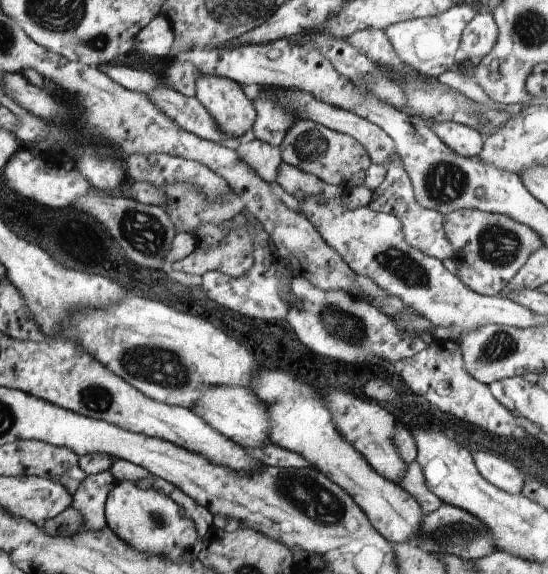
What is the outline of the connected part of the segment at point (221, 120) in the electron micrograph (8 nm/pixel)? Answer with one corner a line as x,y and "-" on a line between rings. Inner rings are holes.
205,75
197,80
195,84
196,97
200,103
203,103
203,108
214,118
218,129
225,136
237,138
243,136
251,128
254,128
257,120
257,107
254,101
249,100
243,93
243,86
234,80
227,77
217,77
216,75

